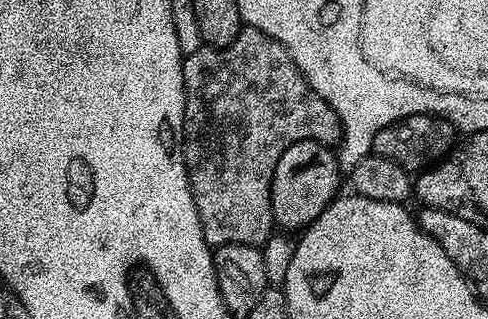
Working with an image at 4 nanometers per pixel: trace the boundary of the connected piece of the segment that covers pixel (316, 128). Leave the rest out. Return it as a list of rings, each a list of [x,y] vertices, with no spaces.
[[[246,26],[241,30],[239,37],[235,37],[235,41],[231,41],[229,47],[206,47],[203,45],[195,53],[184,56],[183,85],[185,86],[185,164],[205,242],[213,249],[232,243],[261,247],[275,231],[273,210],[271,209],[271,181],[275,173],[275,165],[279,165],[279,157],[283,157],[283,153],[287,153],[287,149],[291,149],[291,145],[295,145],[295,141],[310,139],[326,145],[340,144],[341,122],[338,121],[337,114],[331,109],[331,105],[327,105],[327,101],[323,101],[323,97],[319,97],[319,93],[315,93],[311,89],[311,85],[303,77],[303,73],[295,65],[295,61],[291,61],[287,49],[283,49],[283,45],[279,41],[267,37],[267,33],[251,26]]]

